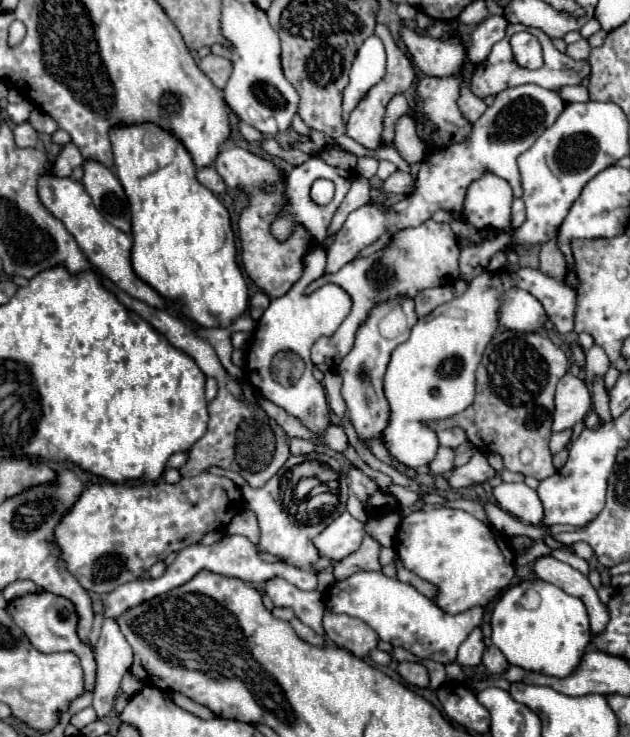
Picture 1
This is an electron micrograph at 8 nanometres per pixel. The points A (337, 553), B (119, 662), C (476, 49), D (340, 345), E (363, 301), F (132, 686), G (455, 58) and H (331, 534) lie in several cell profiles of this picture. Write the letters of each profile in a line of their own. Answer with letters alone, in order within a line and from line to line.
A H
B
C
D E
F
G

